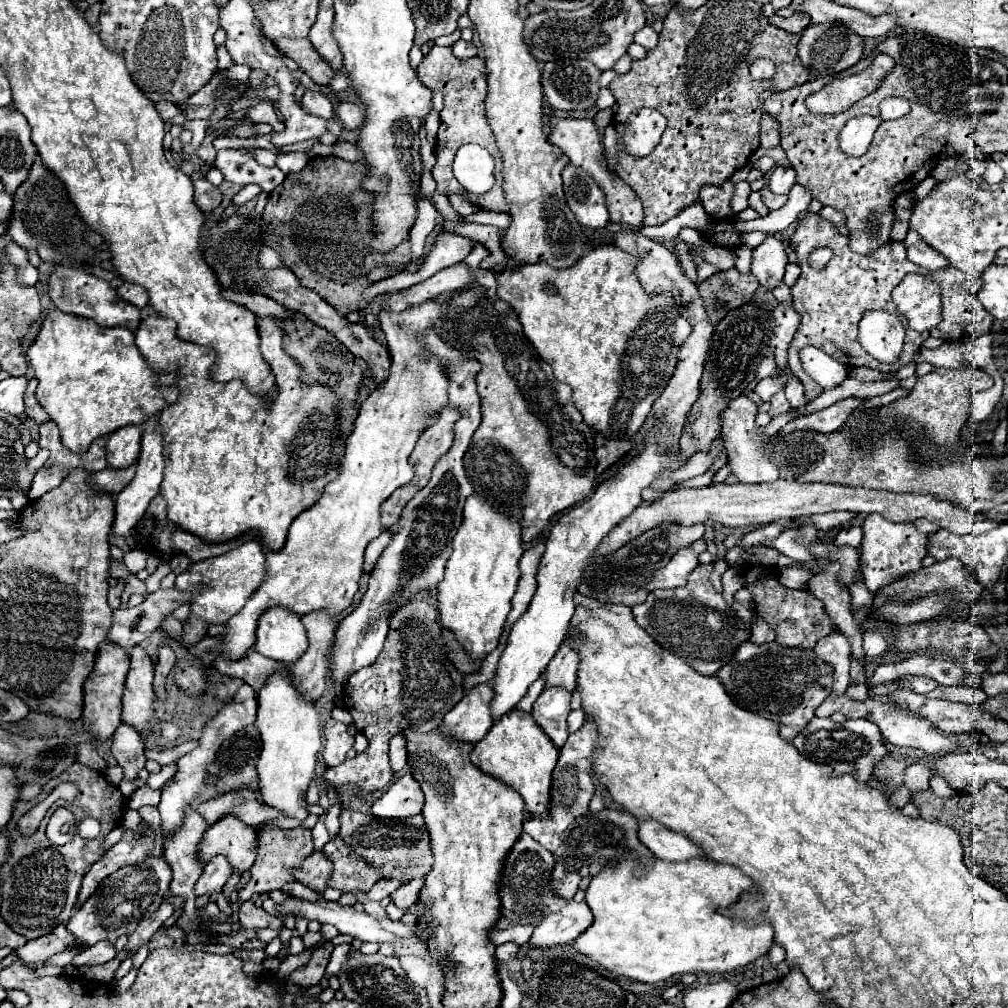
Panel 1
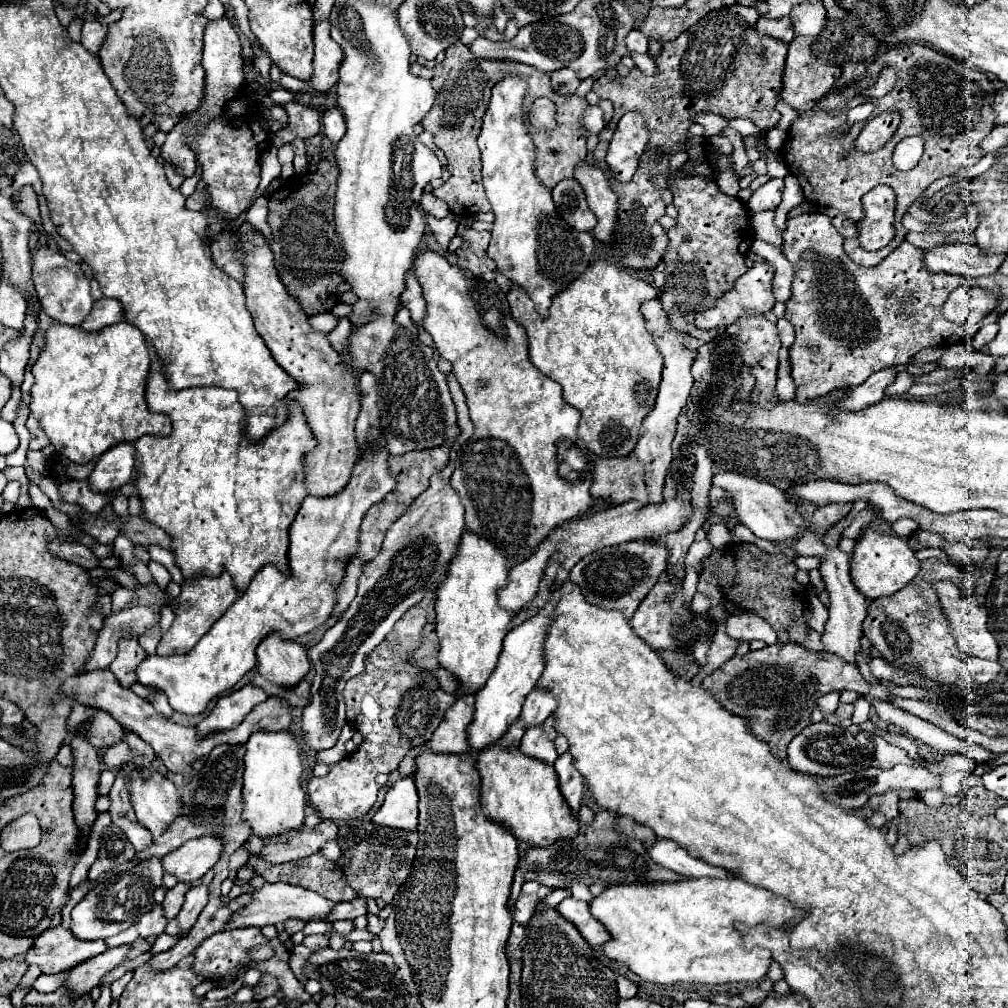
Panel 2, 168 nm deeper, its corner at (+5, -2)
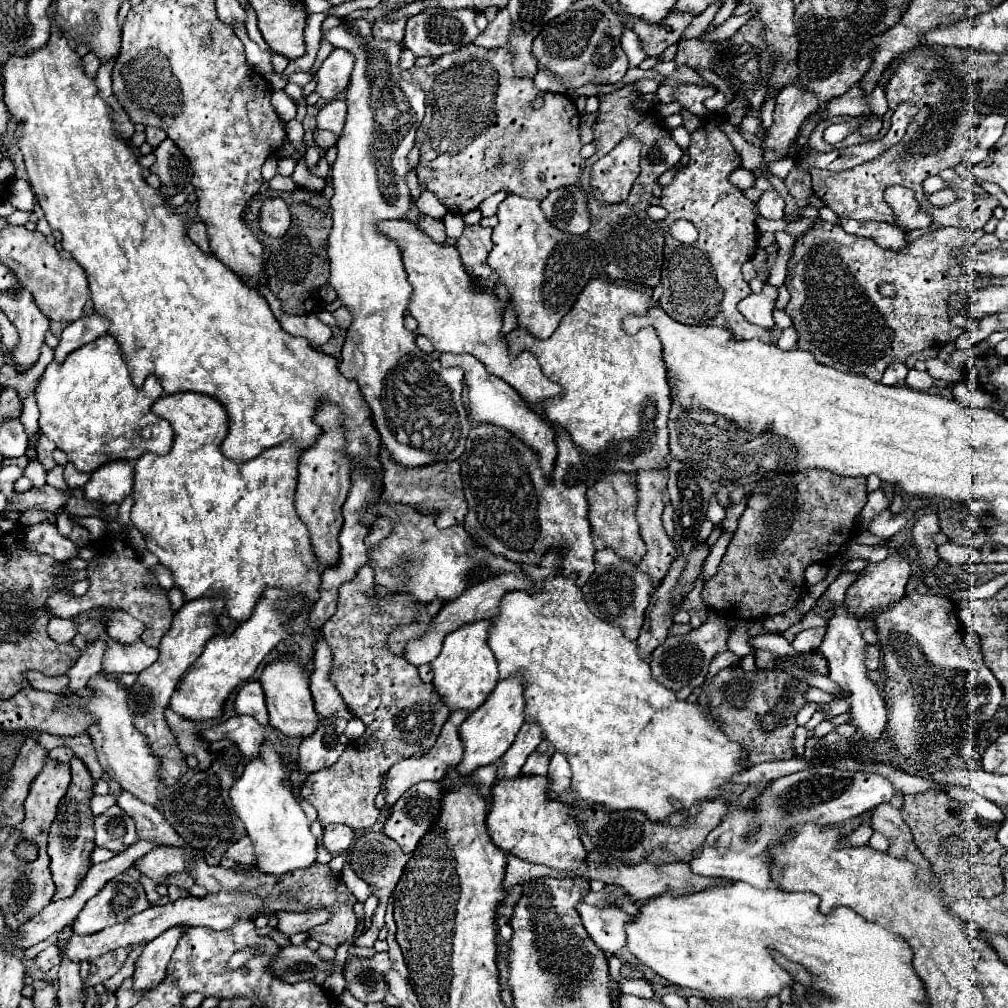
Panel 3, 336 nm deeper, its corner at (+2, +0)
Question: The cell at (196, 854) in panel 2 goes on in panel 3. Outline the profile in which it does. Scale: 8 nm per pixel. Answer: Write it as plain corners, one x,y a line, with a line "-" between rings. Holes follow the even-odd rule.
154,847
148,855
140,857
134,867
154,883
164,883
170,873
188,871
186,853
188,851
180,851
176,847

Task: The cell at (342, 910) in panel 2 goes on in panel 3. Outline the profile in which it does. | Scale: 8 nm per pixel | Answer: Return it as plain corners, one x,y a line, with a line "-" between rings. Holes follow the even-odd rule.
312,909
306,913
276,913
278,917
278,931
284,933
288,939
300,931
308,931
316,925
328,921
330,911
326,909

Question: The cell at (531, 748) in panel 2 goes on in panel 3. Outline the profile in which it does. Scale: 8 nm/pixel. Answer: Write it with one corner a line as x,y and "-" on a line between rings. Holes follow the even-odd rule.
532,753
528,757
528,761
524,763
522,767
522,775
546,775
548,771
548,763
550,763
550,757
548,755
542,755
542,753

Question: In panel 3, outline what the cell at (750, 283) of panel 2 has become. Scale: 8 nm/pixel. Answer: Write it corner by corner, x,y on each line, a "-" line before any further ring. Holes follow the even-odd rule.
766,283
760,295
750,295
750,297
742,299
738,303
738,309
750,323
760,325
760,327
772,331
774,325
776,325
774,317
772,317
776,299
778,299
778,289

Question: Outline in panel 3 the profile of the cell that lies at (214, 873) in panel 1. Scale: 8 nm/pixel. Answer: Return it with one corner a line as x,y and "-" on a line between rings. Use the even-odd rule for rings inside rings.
172,927
152,939
136,959
134,969
134,991
152,991
166,977
166,965
174,953
178,939
186,927

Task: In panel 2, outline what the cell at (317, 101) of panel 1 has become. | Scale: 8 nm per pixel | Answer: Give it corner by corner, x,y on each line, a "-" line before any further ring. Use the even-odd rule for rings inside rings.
291,101
291,103
283,105
283,107
287,111
287,115
289,115
289,125
283,131
273,135
273,145
275,147
291,143
297,137
307,139
307,137
313,137
313,135
319,133
321,113
317,111
317,107
295,103
295,101

